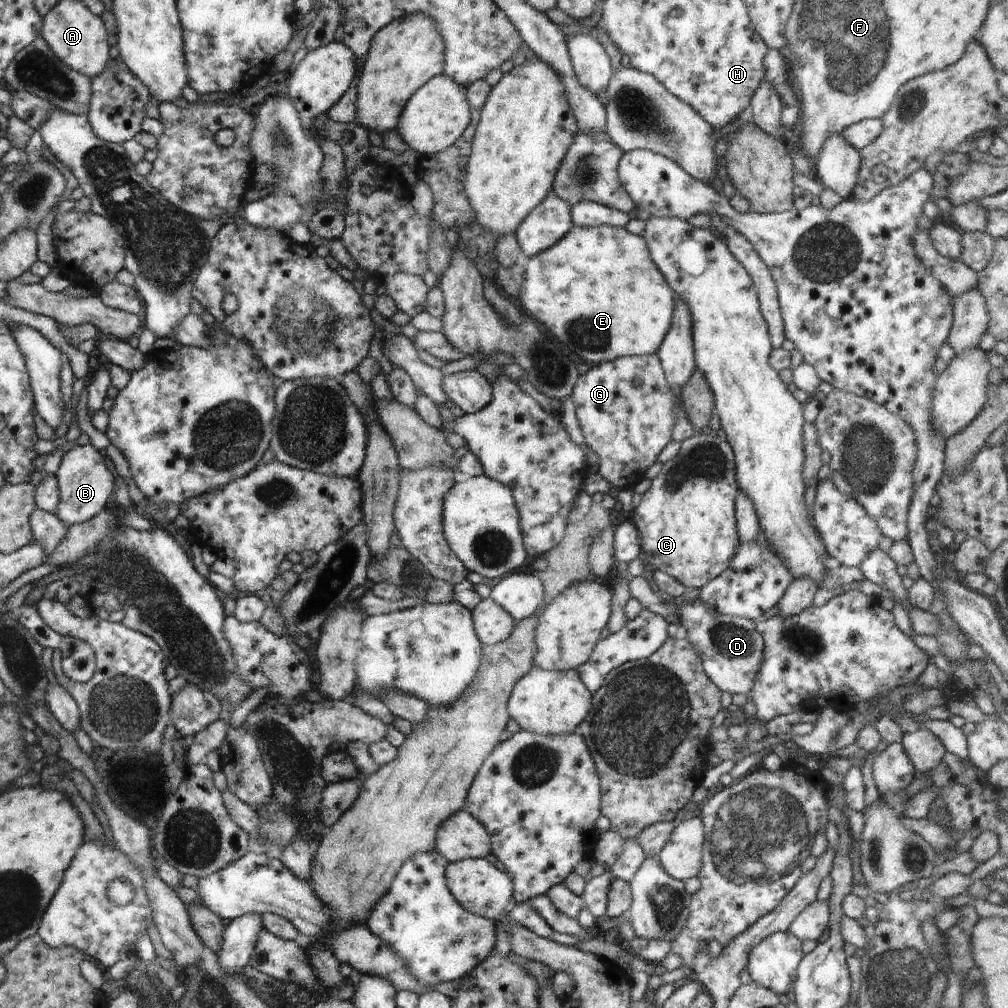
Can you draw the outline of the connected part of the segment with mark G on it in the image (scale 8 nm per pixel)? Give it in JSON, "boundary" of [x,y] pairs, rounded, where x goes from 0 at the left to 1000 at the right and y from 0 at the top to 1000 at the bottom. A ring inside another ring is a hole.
{"boundary":[[[653,352],[615,354],[607,359],[585,363],[581,371],[573,372],[566,394],[579,438],[595,454],[594,471],[607,483],[628,486],[640,472],[641,466],[651,458],[653,450],[666,438],[667,426],[671,421],[671,395],[660,377]]]}

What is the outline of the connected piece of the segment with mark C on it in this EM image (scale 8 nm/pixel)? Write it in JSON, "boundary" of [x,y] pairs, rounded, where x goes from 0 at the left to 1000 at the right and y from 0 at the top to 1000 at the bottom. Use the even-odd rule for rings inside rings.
{"boundary":[[[692,430],[678,437],[675,439],[675,447],[673,451],[658,460],[655,469],[647,475],[645,485],[640,490],[637,490],[635,500],[628,506],[627,518],[634,528],[636,536],[636,549],[634,554],[642,561],[642,563],[644,563],[645,565],[660,567],[663,571],[667,571],[669,575],[676,577],[681,583],[695,584],[699,579],[702,579],[702,577],[708,575],[711,571],[714,571],[714,568],[718,567],[719,563],[722,563],[724,556],[726,556],[730,550],[730,542],[734,539],[732,528],[730,528],[729,511],[729,496],[730,492],[732,492],[732,487],[729,452],[726,444],[724,444],[724,440],[720,439],[716,433],[705,433],[704,431]]]}

